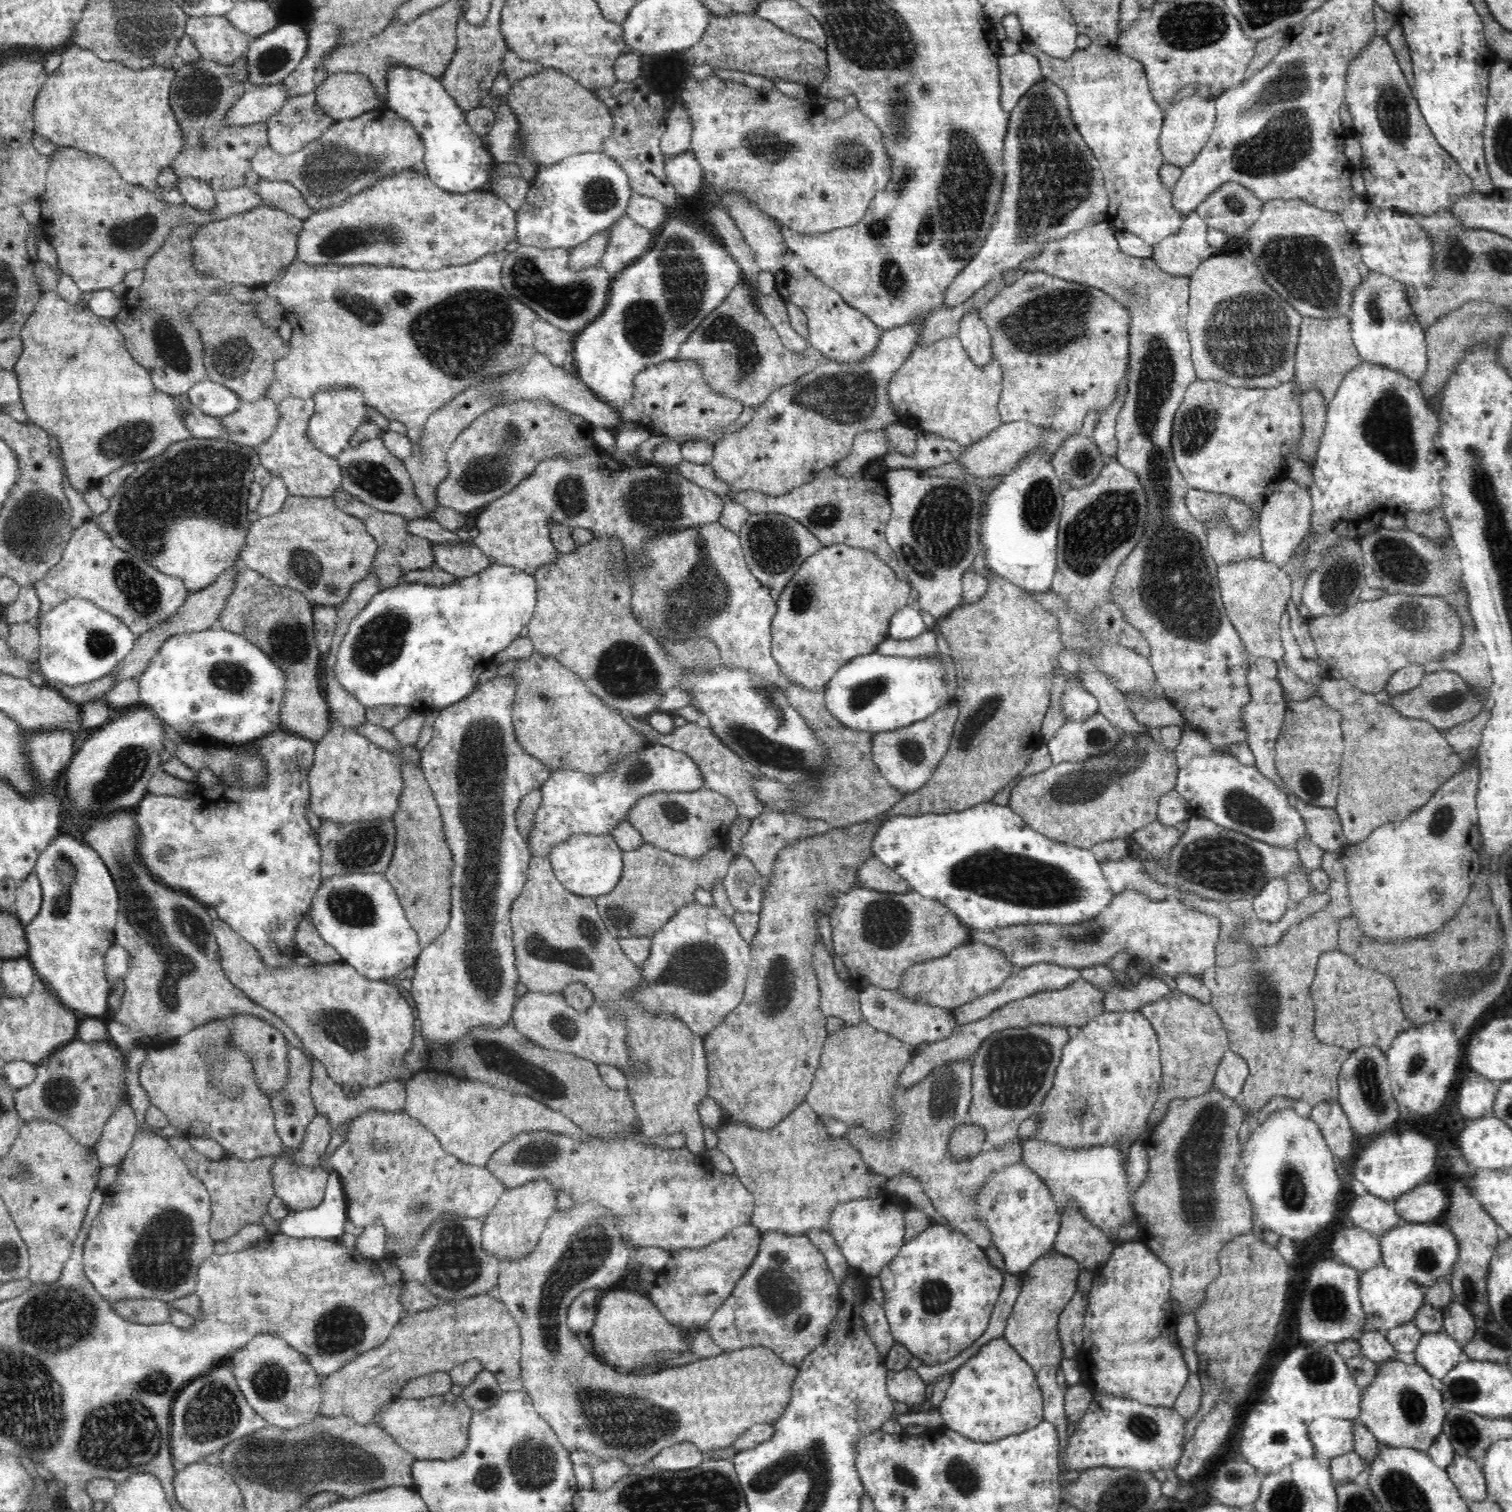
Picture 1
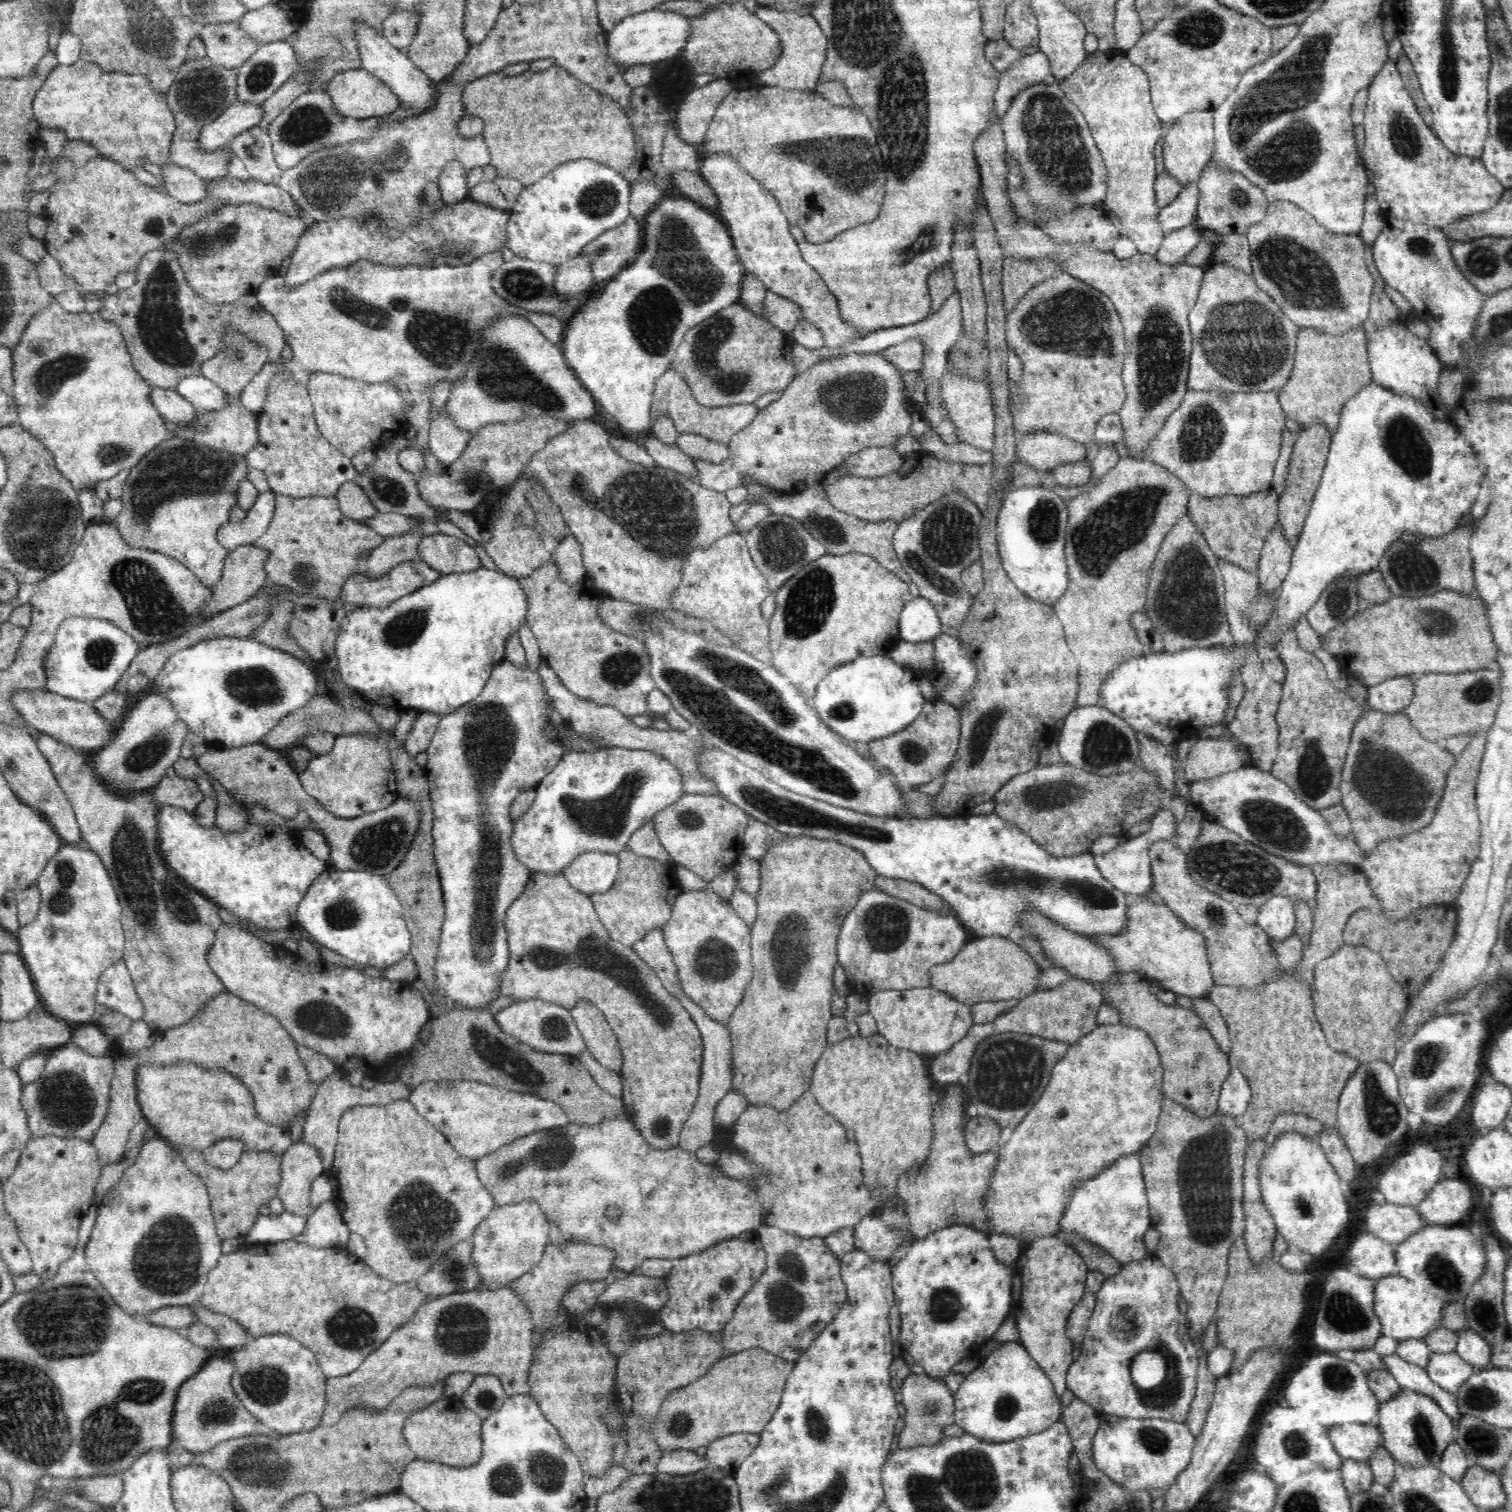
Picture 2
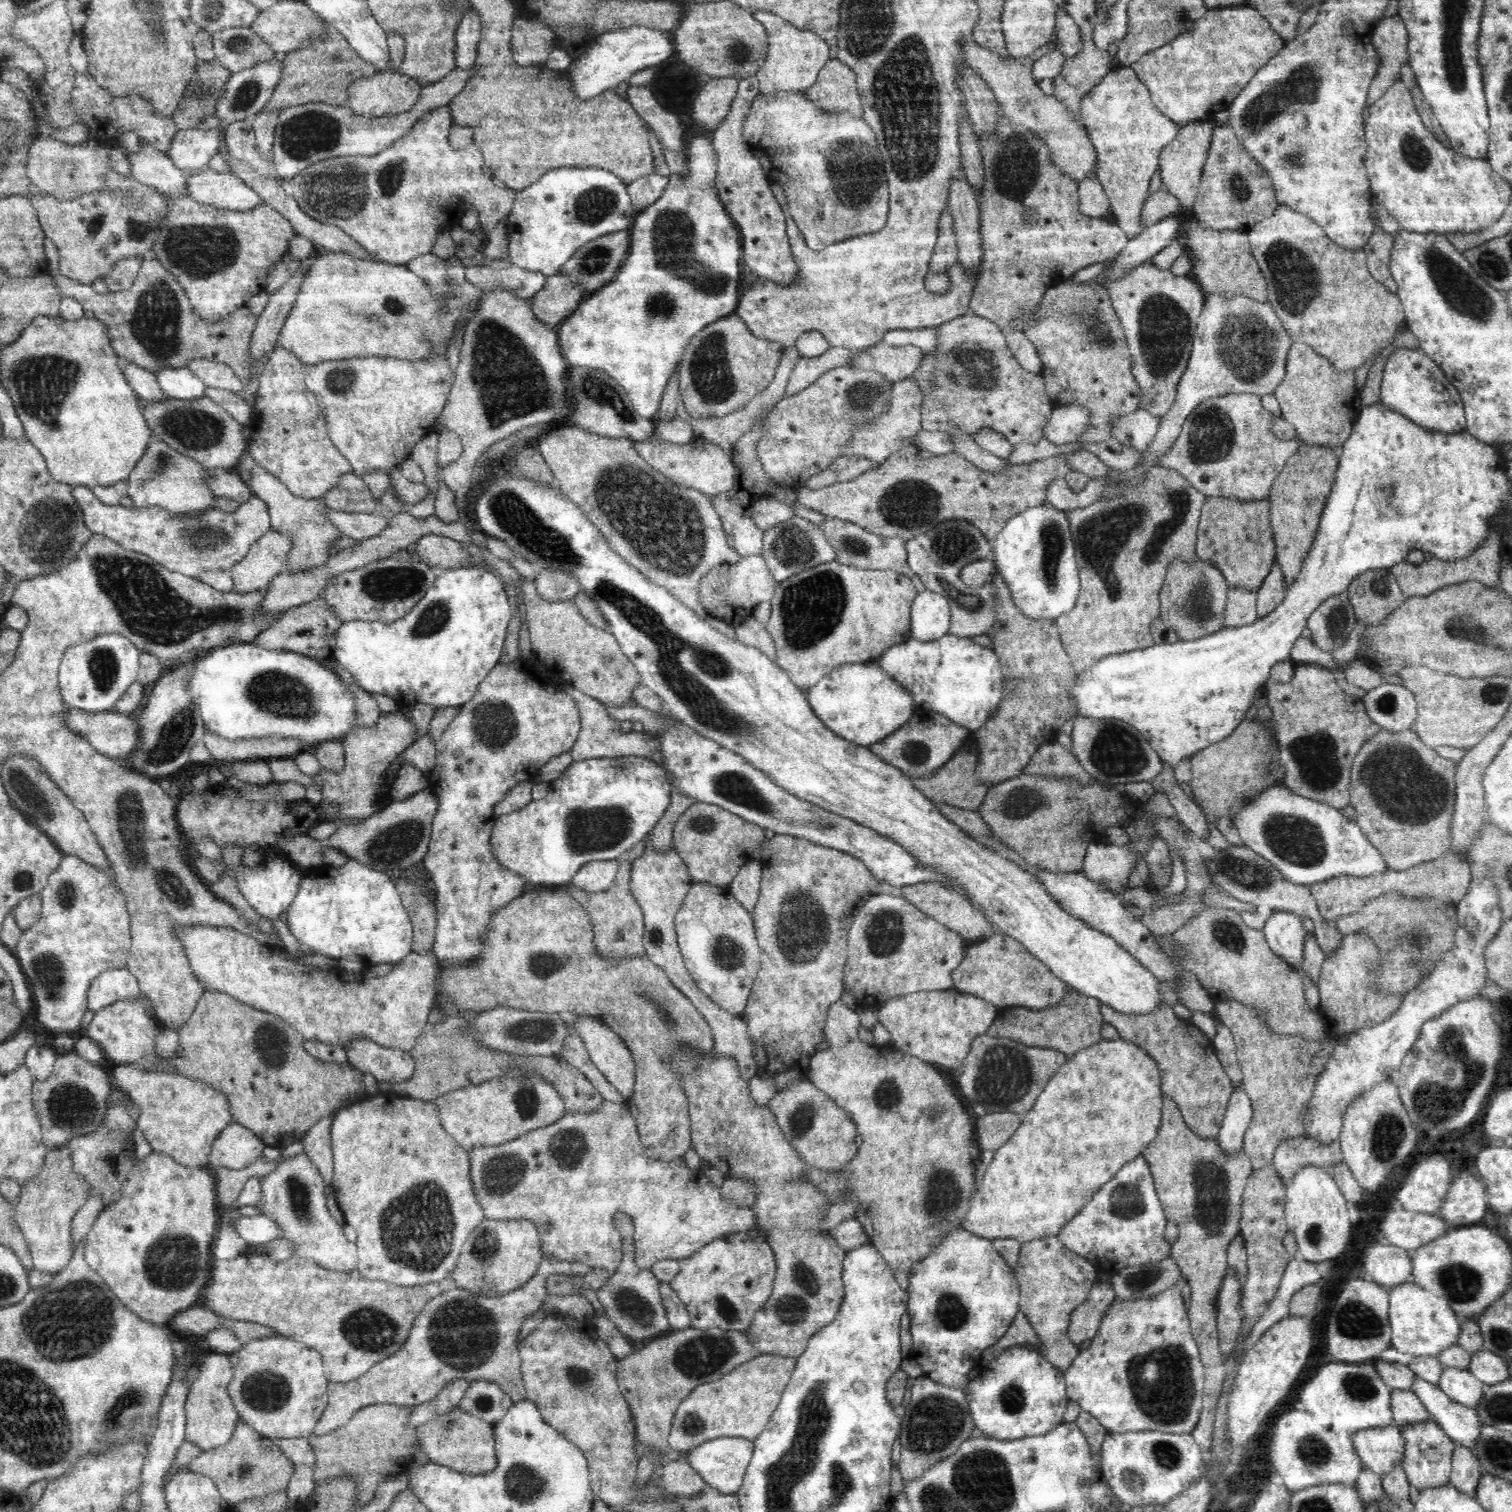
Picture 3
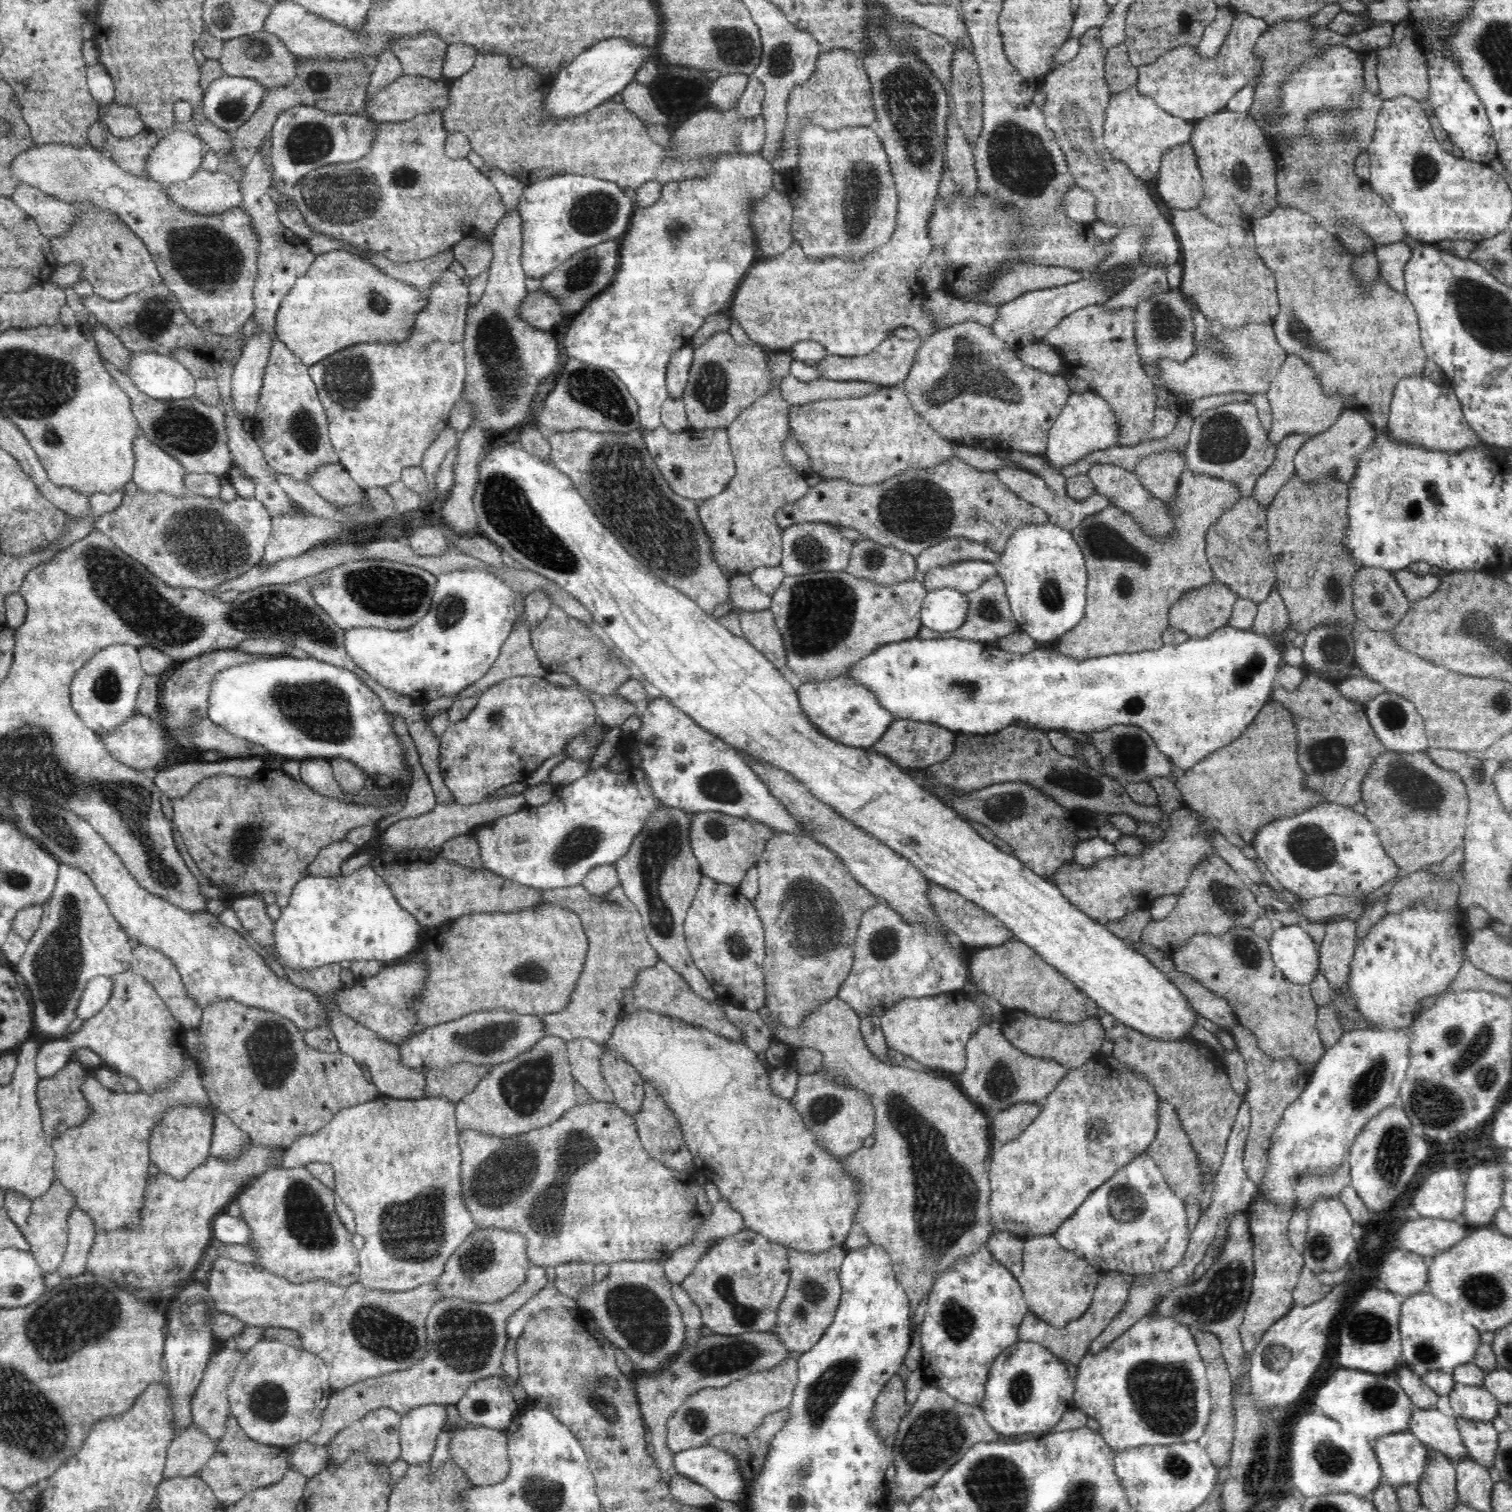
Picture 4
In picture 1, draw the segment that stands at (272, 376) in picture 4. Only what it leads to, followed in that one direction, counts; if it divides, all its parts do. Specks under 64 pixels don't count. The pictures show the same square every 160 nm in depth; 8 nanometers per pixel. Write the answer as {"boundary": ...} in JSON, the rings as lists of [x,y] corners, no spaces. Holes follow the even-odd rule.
{"boundary":[[[288,397],[278,403],[280,420],[270,435],[270,438],[255,446],[256,452],[260,457],[260,465],[265,466],[272,476],[279,476],[287,486],[287,491],[292,496],[301,497],[333,497],[334,493],[340,489],[342,484],[342,469],[336,459],[333,459],[329,453],[319,451],[312,445],[308,439],[309,420],[315,412],[315,402],[313,399]]]}

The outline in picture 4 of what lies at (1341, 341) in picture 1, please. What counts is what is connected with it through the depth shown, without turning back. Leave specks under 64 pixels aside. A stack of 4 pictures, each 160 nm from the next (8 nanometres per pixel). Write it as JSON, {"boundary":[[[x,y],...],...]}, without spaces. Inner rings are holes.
{"boundary":[[[1297,354],[1287,355],[1267,395],[1273,416],[1268,428],[1268,440],[1273,447],[1276,447],[1283,438],[1294,433],[1302,433],[1308,440],[1320,431],[1328,430],[1344,411],[1341,394],[1334,392],[1332,396],[1328,396],[1317,380],[1315,370],[1303,362]]]}

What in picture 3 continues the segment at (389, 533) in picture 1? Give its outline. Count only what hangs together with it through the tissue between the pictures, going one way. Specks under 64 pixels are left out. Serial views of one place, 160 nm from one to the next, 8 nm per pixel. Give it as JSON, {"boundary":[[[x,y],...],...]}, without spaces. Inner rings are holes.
{"boundary":[[[347,472],[324,496],[325,504],[332,510],[374,513],[377,500],[368,486],[354,472]]]}

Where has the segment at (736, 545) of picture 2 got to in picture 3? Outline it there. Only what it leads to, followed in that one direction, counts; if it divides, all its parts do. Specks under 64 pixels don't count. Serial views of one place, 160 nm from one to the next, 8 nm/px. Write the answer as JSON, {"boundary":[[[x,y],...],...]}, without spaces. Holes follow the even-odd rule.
{"boundary":[[[762,555],[740,556],[736,563],[722,562],[712,568],[704,578],[700,578],[700,605],[710,616],[724,620],[732,627],[740,628],[747,625],[748,617],[752,616],[754,607],[760,602],[771,600],[778,582],[772,577],[768,565]]]}

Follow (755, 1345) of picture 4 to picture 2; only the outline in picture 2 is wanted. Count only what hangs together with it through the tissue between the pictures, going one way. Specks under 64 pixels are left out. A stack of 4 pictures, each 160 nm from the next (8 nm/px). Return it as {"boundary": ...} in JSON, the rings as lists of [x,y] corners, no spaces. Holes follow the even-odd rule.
{"boundary":[[[690,1329],[681,1333],[664,1331],[657,1336],[638,1340],[627,1348],[627,1351],[618,1359],[615,1376],[618,1399],[627,1412],[627,1436],[629,1437],[627,1438],[627,1453],[621,1463],[624,1468],[634,1474],[654,1474],[656,1472],[658,1462],[664,1452],[660,1450],[660,1445],[656,1444],[656,1437],[650,1433],[648,1424],[658,1416],[662,1402],[672,1390],[688,1386],[690,1382],[696,1382],[698,1378],[702,1378],[717,1363],[720,1363],[722,1358],[729,1355],[724,1353],[724,1345],[720,1341],[718,1332],[711,1333],[702,1329]]]}

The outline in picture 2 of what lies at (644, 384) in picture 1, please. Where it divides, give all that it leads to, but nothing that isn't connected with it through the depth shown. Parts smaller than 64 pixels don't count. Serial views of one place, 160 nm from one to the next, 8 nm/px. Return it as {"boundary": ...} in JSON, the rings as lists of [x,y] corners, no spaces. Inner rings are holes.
{"boundary":[[[671,368],[658,378],[652,401],[651,421],[660,415],[666,415],[666,417],[670,417],[670,420],[674,421],[678,433],[700,435],[723,445],[728,445],[734,434],[738,434],[745,426],[752,424],[752,420],[759,412],[759,408],[754,403],[733,403],[731,406],[715,408],[700,405],[693,396],[689,384]]]}

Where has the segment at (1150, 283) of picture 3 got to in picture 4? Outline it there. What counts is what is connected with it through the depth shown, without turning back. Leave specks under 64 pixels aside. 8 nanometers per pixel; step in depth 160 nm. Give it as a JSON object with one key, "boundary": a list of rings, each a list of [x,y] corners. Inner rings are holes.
{"boundary":[[[1170,288],[1168,292],[1164,294],[1154,294],[1152,298],[1148,298],[1146,302],[1142,302],[1140,306],[1136,306],[1136,345],[1138,345],[1138,353],[1140,353],[1140,359],[1142,359],[1142,366],[1144,371],[1154,386],[1160,386],[1169,391],[1168,398],[1168,410],[1180,416],[1188,412],[1190,408],[1189,403],[1185,403],[1178,396],[1174,395],[1167,384],[1162,382],[1157,376],[1157,368],[1155,368],[1155,362],[1160,359],[1172,359],[1178,362],[1186,362],[1193,354],[1194,346],[1194,332],[1195,324],[1192,322],[1192,315],[1196,310],[1195,304],[1188,298],[1185,298],[1180,288]]]}

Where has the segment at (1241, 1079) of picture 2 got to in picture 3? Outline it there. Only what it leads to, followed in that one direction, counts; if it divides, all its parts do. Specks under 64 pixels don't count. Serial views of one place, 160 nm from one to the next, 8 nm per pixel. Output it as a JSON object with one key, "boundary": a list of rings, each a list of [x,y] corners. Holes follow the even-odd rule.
{"boundary":[[[1241,1086],[1233,1091],[1217,1141],[1224,1155],[1238,1155],[1253,1118],[1252,1102]]]}

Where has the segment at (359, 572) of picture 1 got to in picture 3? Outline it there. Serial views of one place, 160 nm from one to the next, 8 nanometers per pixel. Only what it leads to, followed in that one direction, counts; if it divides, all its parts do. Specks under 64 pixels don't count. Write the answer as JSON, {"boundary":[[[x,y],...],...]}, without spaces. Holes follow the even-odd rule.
{"boundary":[[[249,448],[244,451],[237,464],[240,472],[244,472],[244,470],[251,472],[251,478],[248,481],[250,492],[268,505],[271,518],[270,528],[284,535],[292,535],[292,548],[286,556],[285,568],[288,571],[307,571],[325,565],[330,556],[334,554],[331,550],[336,549],[331,548],[331,544],[342,534],[327,517],[325,510],[328,506],[325,504],[324,497],[305,499],[296,496],[278,480],[278,477],[268,473],[262,465],[254,461]]]}

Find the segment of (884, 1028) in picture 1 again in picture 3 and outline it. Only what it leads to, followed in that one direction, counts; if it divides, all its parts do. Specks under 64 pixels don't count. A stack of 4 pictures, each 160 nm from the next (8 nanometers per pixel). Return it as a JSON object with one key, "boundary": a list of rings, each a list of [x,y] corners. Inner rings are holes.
{"boundary":[[[954,986],[948,990],[922,990],[888,998],[886,1002],[876,1008],[879,1023],[890,1033],[890,1044],[896,1049],[924,1062],[953,1069],[963,1066],[963,1060],[970,1052],[974,1039],[980,1034],[984,1034],[992,1026],[992,1022],[1000,1011],[996,1005],[978,998],[974,994],[962,993]]]}

